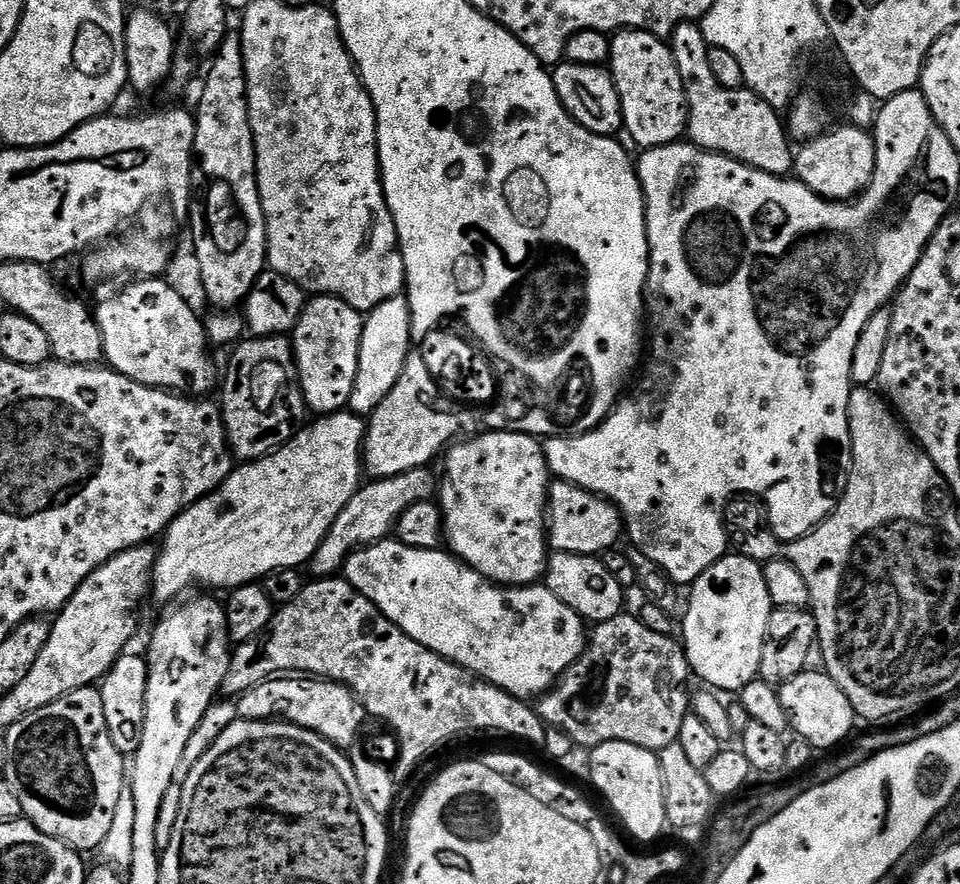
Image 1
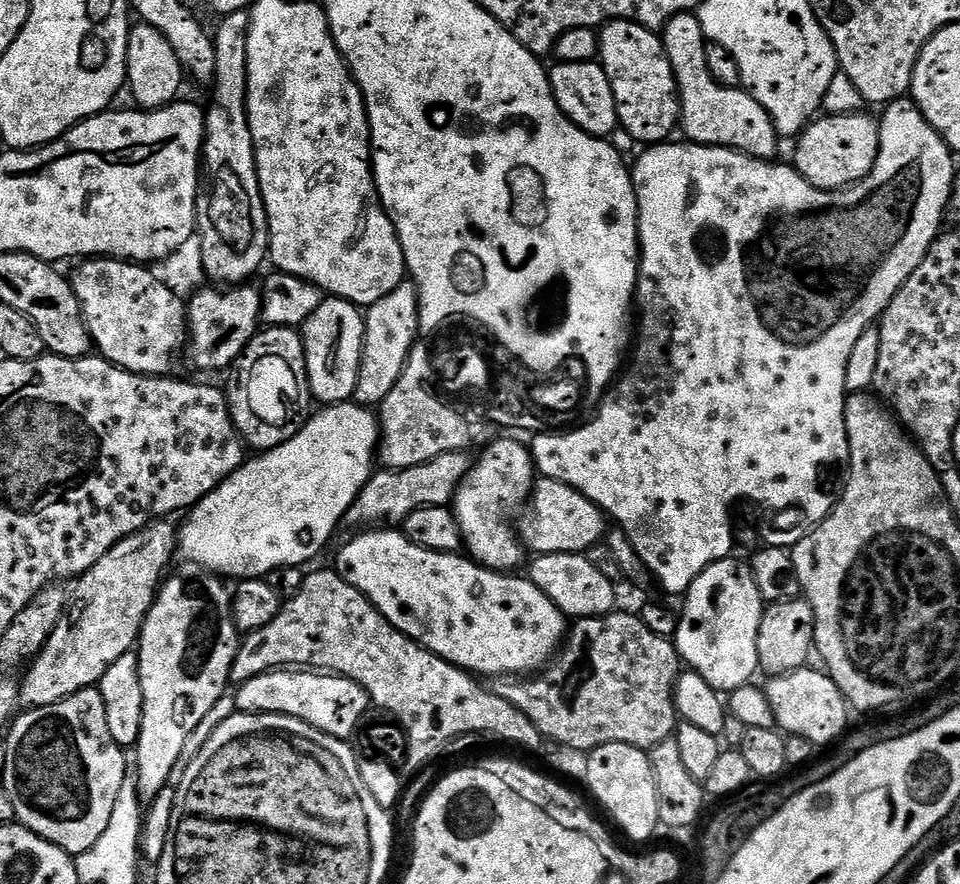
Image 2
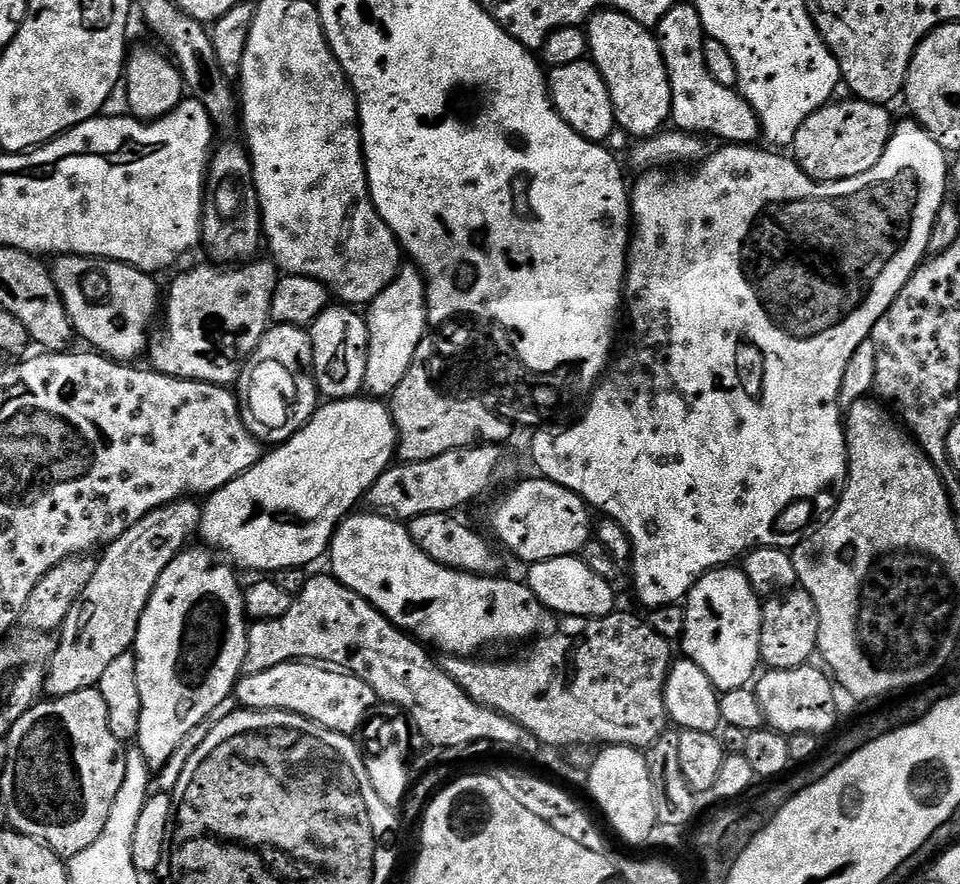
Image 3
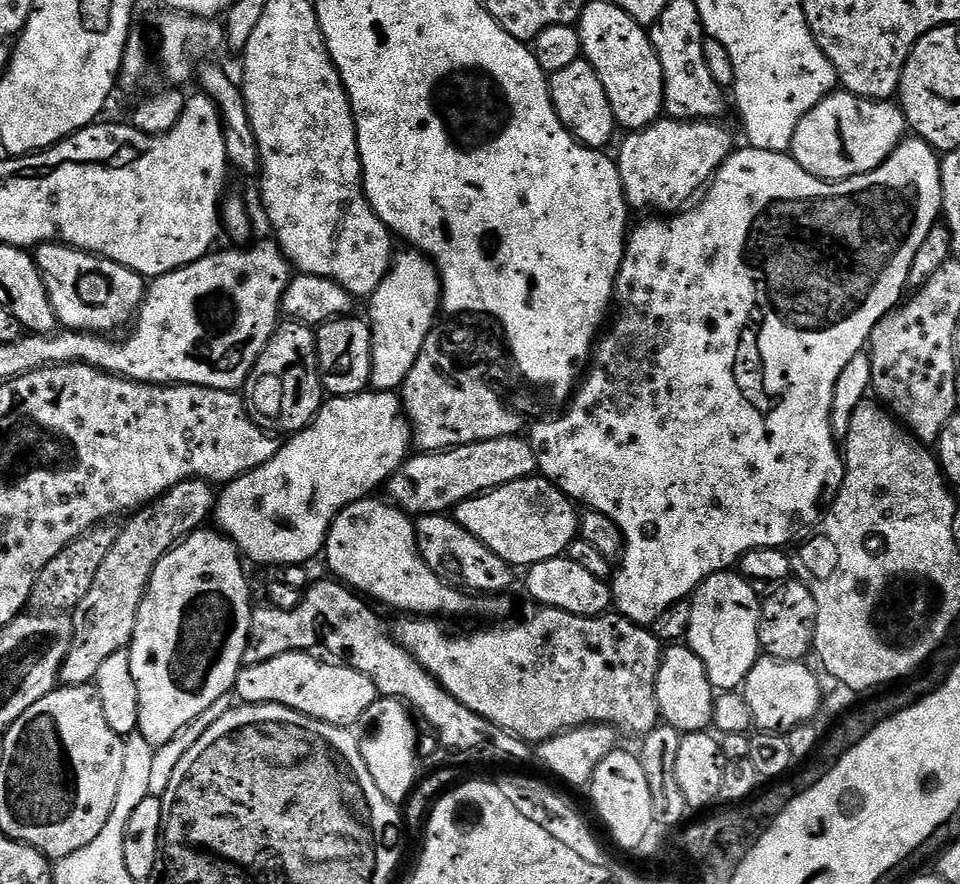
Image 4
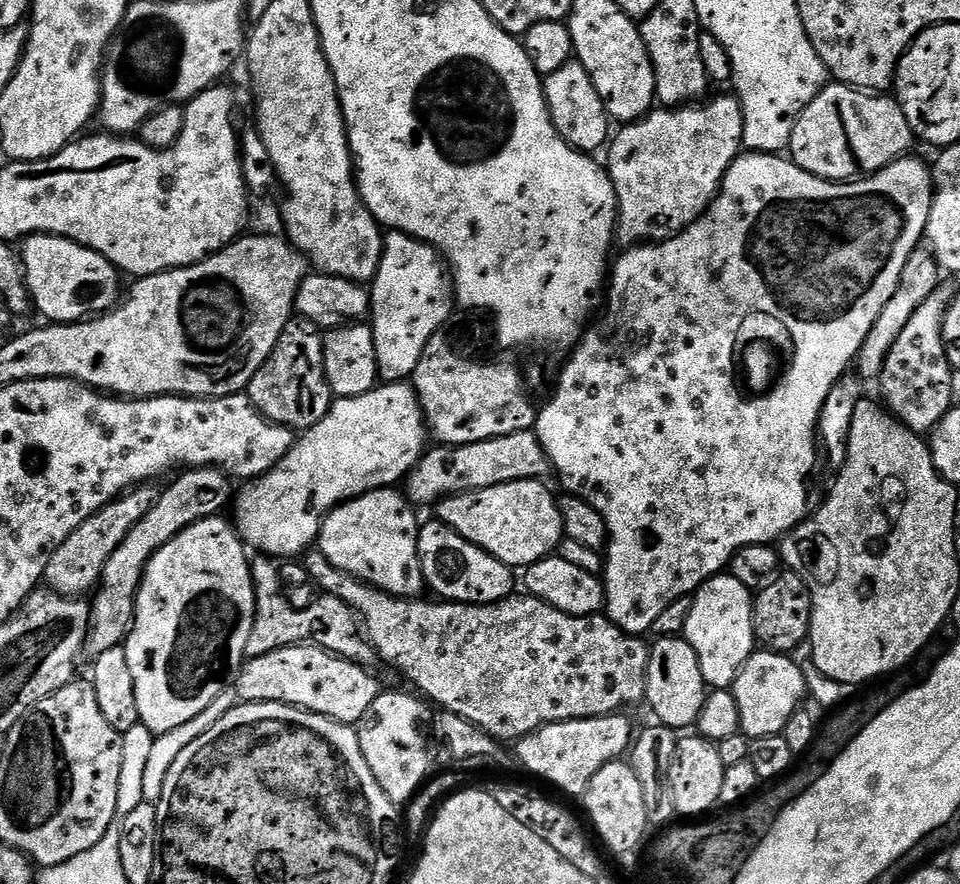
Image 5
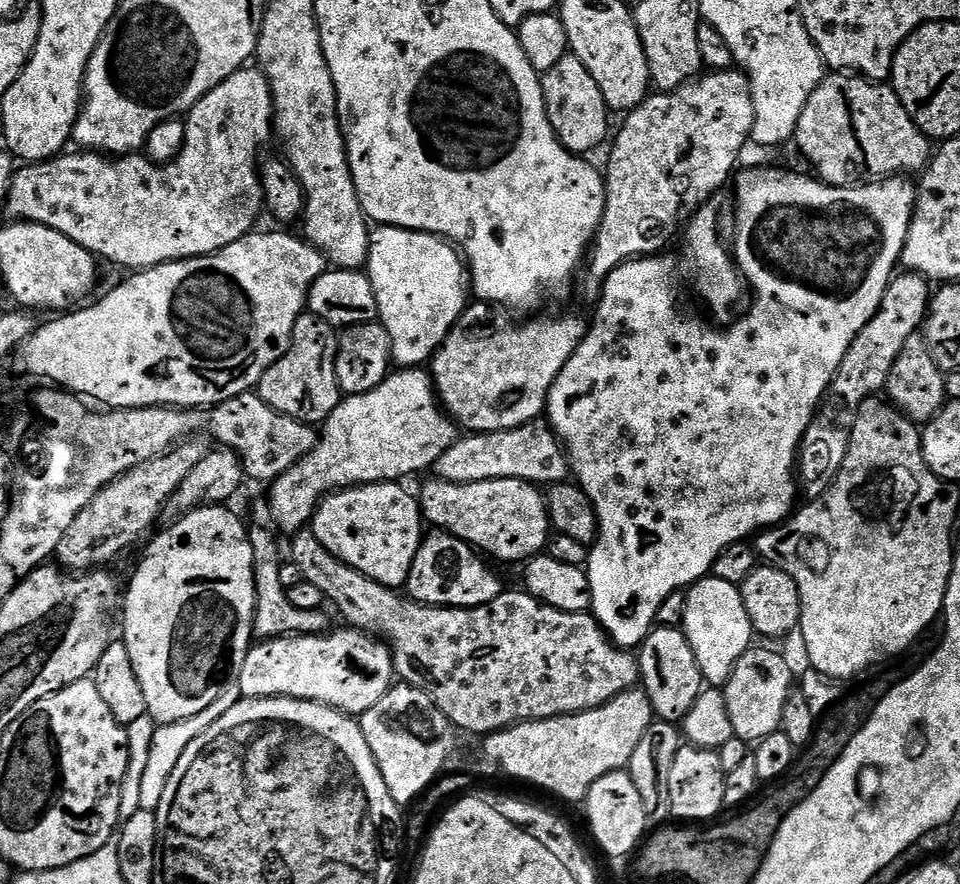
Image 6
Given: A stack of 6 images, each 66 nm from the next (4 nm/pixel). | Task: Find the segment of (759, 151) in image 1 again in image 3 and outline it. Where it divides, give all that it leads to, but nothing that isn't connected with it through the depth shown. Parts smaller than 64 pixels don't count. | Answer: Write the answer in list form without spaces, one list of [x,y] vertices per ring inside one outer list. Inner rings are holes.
[[[676,3],[674,10],[670,10],[670,14],[663,16],[654,26],[654,35],[670,78],[671,123],[679,131],[706,138],[717,136],[720,142],[727,142],[732,146],[755,145],[761,139],[762,133],[754,110],[744,101],[736,88],[718,86],[710,70],[706,70],[704,57],[706,33],[695,3]]]

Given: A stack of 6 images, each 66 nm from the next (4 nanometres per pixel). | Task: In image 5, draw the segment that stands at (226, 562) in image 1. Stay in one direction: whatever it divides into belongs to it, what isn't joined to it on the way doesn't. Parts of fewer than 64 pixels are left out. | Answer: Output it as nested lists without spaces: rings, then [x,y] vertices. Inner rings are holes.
[[[384,382],[361,396],[341,396],[333,399],[330,410],[304,436],[295,441],[292,449],[264,476],[245,483],[234,500],[234,527],[249,549],[261,548],[268,556],[296,558],[317,543],[324,517],[345,500],[353,500],[379,488],[400,483],[411,472],[426,451],[424,444],[426,421],[416,390],[408,382]]]

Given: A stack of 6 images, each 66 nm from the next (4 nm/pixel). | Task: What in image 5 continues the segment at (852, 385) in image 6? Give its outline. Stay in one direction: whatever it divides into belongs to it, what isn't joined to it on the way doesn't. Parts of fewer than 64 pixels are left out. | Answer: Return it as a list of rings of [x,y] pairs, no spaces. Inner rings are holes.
[[[921,246],[912,251],[906,266],[902,266],[902,274],[898,278],[894,298],[890,298],[890,302],[886,302],[886,307],[882,309],[882,314],[878,314],[878,322],[874,322],[870,334],[866,334],[866,342],[862,342],[860,352],[855,358],[855,371],[865,381],[866,379],[875,381],[879,377],[882,366],[886,362],[886,354],[890,354],[890,346],[898,342],[898,334],[902,334],[906,322],[914,318],[914,310],[918,310],[918,306],[922,306],[922,302],[926,302],[926,298],[930,298],[930,294],[934,294],[934,290],[941,287],[940,276],[942,277],[942,269],[927,247]]]

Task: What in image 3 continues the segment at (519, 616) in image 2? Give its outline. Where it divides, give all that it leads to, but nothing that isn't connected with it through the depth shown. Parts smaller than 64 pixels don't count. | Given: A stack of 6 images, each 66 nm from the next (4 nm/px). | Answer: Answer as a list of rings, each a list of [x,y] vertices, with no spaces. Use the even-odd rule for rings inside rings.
[[[375,510],[360,511],[353,511],[336,526],[330,545],[331,575],[354,590],[354,594],[373,604],[401,632],[407,632],[425,645],[437,644],[444,654],[470,658],[483,653],[480,652],[483,648],[492,648],[495,644],[510,644],[524,638],[528,640],[541,631],[540,623],[546,617],[546,609],[528,589],[527,583],[503,580],[503,575],[500,574],[476,576],[472,572],[459,572],[442,566],[413,542],[407,527],[401,521]]]

